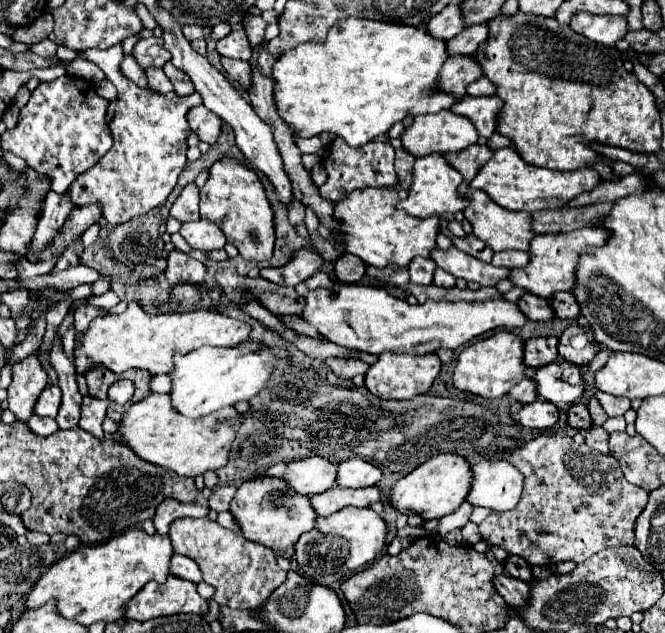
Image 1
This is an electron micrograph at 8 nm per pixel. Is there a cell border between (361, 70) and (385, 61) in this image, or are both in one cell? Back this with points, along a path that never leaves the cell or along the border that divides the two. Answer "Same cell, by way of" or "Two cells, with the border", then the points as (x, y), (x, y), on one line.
Same cell, by way of (374, 68)

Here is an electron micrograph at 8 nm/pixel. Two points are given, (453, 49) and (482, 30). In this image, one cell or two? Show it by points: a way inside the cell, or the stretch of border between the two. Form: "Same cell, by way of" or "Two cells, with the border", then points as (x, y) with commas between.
Same cell, by way of (475, 33)

